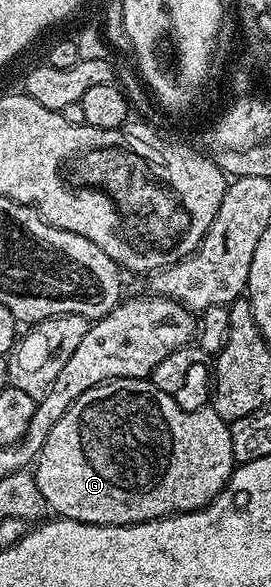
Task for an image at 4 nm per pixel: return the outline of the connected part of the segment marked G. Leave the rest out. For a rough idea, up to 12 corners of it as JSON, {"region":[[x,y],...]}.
{"region":[[150,379],[71,403],[34,465],[56,517],[129,526],[214,500],[228,421]]}

